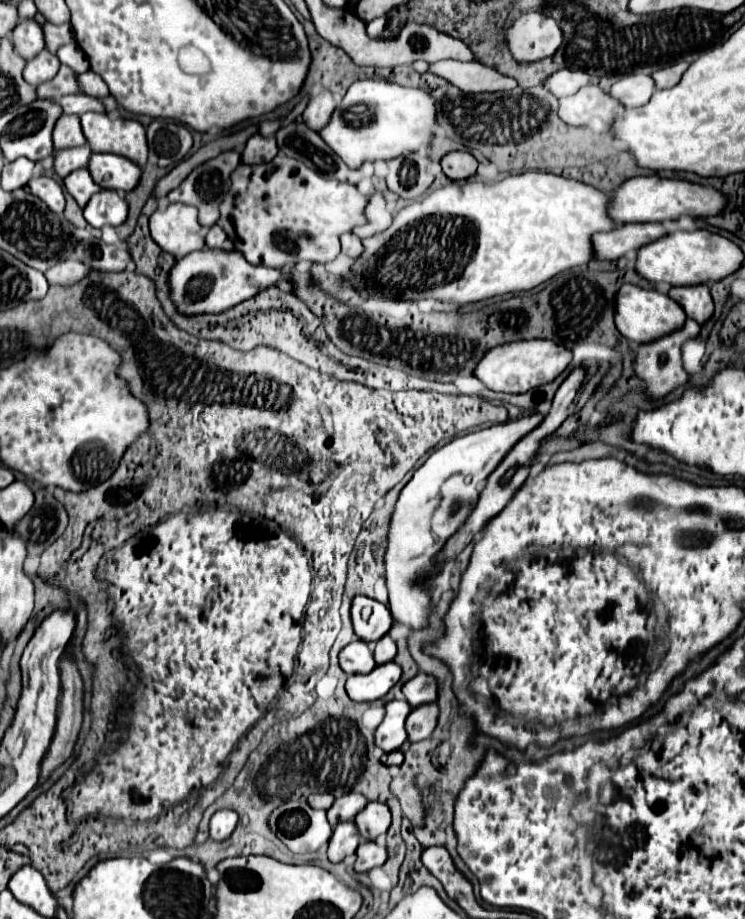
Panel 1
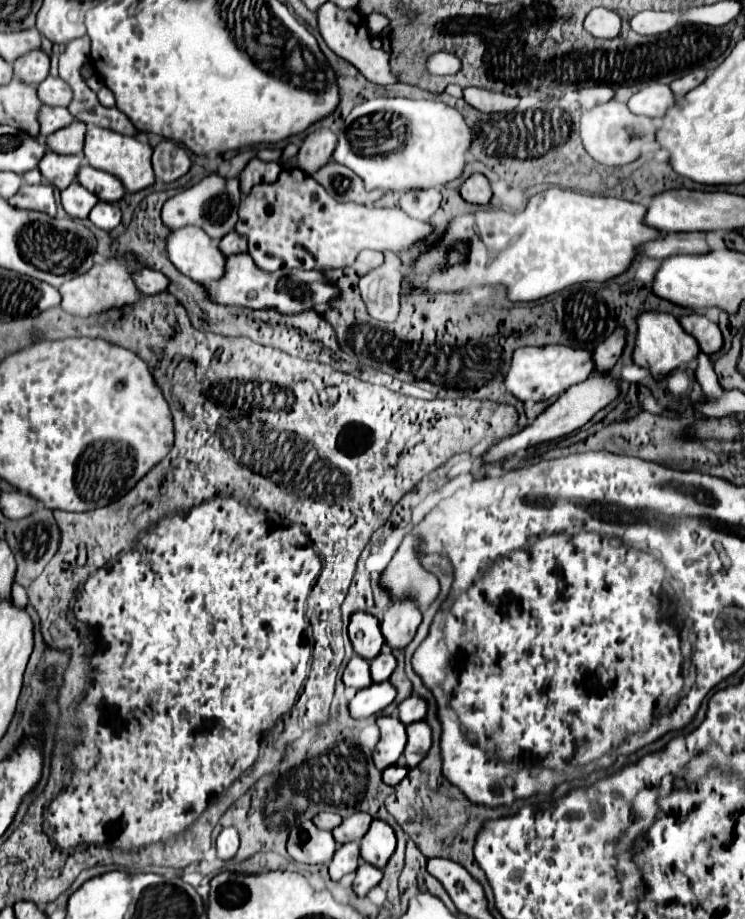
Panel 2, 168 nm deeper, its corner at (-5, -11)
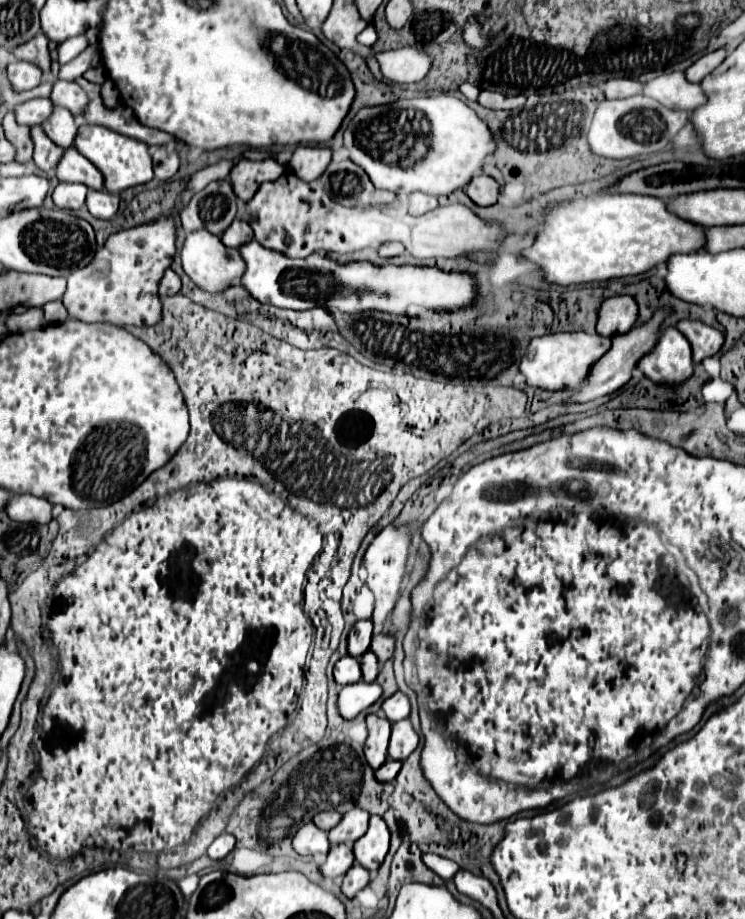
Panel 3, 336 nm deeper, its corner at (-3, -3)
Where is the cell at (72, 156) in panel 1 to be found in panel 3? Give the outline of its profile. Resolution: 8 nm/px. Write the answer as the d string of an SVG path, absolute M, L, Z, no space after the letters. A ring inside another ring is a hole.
M31 126L31 136L33 136L33 146L35 146L33 162L43 172L53 170L57 166L61 154L63 154L63 148L53 144L41 126Z

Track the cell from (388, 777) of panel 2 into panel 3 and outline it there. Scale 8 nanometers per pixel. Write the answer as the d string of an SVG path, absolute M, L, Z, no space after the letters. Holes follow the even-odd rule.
M387 760L379 770L375 770L375 776L377 776L379 782L391 782L397 776L399 770L401 770L401 762Z

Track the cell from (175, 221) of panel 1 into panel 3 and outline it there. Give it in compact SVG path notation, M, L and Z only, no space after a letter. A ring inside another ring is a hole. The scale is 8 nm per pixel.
M197 230L197 232L187 234L187 238L183 242L183 250L181 250L181 262L183 262L185 274L201 290L205 290L209 294L225 292L225 288L231 288L233 284L237 284L241 280L241 276L245 274L245 260L241 260L239 250L227 248L225 244L221 244L219 236L207 232L207 230Z

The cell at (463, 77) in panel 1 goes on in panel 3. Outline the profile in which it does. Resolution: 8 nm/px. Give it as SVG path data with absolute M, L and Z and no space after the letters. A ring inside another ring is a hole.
M483 90L479 96L479 104L491 110L513 110L513 108L523 108L525 96L503 96L497 92Z

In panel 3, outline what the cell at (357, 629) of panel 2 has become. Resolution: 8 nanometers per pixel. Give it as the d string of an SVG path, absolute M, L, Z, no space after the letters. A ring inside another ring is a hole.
M371 620L357 622L353 626L353 630L349 632L349 638L347 638L347 650L349 650L349 654L353 654L355 658L359 658L361 654L365 654L369 650L369 644L371 644L371 632L373 632Z

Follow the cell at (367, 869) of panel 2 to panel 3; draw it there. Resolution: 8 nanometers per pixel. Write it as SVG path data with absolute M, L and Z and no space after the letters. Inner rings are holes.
M353 864L351 870L345 874L343 878L343 886L341 886L341 892L347 896L347 898L353 898L361 888L365 888L369 884L369 872L365 868L361 868L359 864Z

